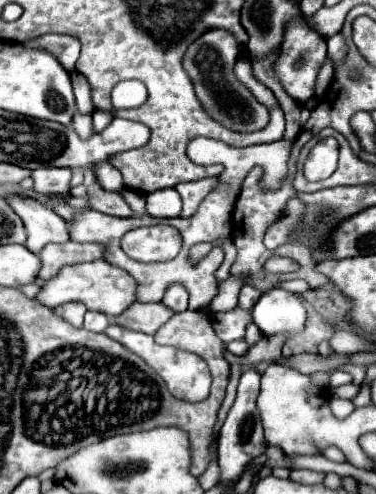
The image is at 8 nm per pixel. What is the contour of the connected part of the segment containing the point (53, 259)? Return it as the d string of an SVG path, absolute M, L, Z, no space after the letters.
M67 241L61 245L49 243L41 249L39 259L41 259L41 271L37 275L37 279L51 279L53 275L57 275L57 271L63 265L71 265L71 263L83 263L83 261L95 261L103 257L103 249L101 245L93 245L93 243L75 243L75 241Z

